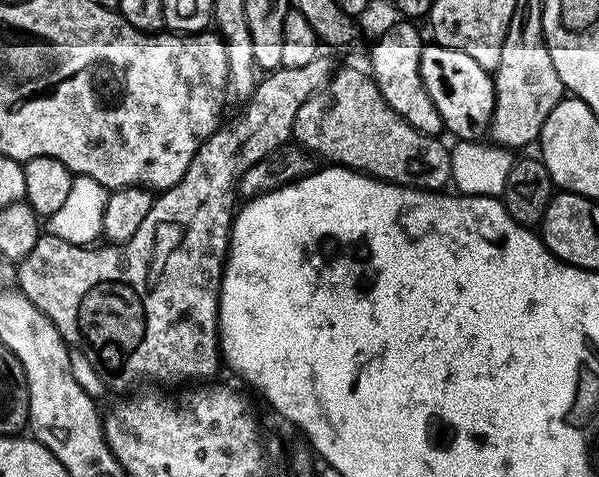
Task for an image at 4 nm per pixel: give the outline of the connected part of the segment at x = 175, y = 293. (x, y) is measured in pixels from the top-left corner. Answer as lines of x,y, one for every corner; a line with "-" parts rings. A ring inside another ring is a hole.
320,54
312,62
308,62
308,66
292,66
291,68
279,67
269,74
263,75
257,81
254,93
249,96
246,109
238,116
235,124
227,123
225,126
219,127
217,132
201,143
198,144
196,154
192,158
192,162
188,162
188,170
184,170
184,178
180,178
180,182
176,182
176,186
165,189
155,199
152,210
148,214
148,218
144,218
144,222
140,222
140,230
136,230
136,234
132,234
132,238
123,244
110,244
98,256
98,284
94,280
74,280
74,268
70,265
70,259
76,252
75,245
65,242
55,243
54,261
50,261
50,256
46,251
52,243
51,237
46,234
39,235
36,246
32,246
32,250
23,258
16,268
16,284
20,291
32,301
40,311
45,314
49,320
53,320
54,324
65,329
66,324
72,327
90,328
86,332
86,336
90,341
84,345
85,351
96,361
99,369
107,377
118,376
114,380
114,384
118,388
122,388
125,384
130,384
133,380
163,380
164,383
170,384
173,380
198,380
194,382
206,382
209,376
214,376
218,372
218,364
220,368
220,341
218,338
218,295
222,292
222,269
226,266
226,254
230,251
230,226
232,223
232,209
235,207
234,196
236,197
236,189
242,175
248,170
252,170
252,166
256,166
256,162
260,162
264,158
268,158
268,154
272,154
277,148
283,147
293,137
294,123
296,122
296,110
300,110
300,106
304,106
304,102
308,102
308,98
312,98
330,81
332,75
332,67
330,68
330,60
326,54

